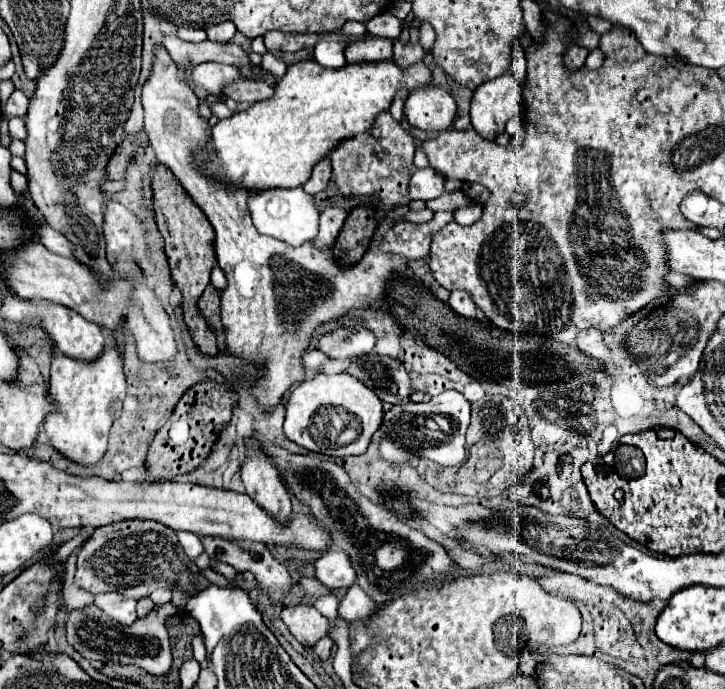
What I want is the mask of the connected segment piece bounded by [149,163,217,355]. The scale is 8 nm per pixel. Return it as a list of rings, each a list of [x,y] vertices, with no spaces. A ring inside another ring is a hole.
[[[155,163],[151,167],[149,179],[151,179],[151,191],[153,191],[151,207],[155,213],[155,221],[165,239],[165,253],[169,257],[173,279],[175,279],[177,287],[183,291],[183,307],[185,307],[187,327],[191,329],[201,353],[215,355],[217,353],[215,335],[209,331],[205,319],[201,317],[201,313],[197,309],[197,299],[203,293],[205,285],[209,283],[211,267],[217,263],[215,247],[213,247],[213,243],[215,243],[213,227],[209,225],[203,211],[193,203],[193,199],[185,193],[185,189],[181,189],[181,183],[173,177],[173,173],[163,163]]]

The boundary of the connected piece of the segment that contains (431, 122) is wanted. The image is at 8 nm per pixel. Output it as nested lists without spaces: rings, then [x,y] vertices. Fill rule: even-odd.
[[[423,85],[409,93],[405,101],[405,117],[409,125],[423,131],[449,129],[457,117],[453,95],[435,85]]]

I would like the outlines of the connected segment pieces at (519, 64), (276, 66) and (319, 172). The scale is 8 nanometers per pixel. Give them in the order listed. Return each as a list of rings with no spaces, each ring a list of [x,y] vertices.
[[[513,41],[513,65],[511,65],[511,73],[517,79],[517,83],[521,85],[521,89],[525,89],[525,53],[521,47],[521,41]]]
[[[269,51],[261,57],[261,67],[263,67],[265,71],[273,73],[275,77],[283,77],[283,75],[285,75],[285,71],[287,71],[285,63],[283,63],[279,57],[275,57],[273,53],[269,53]]]
[[[321,159],[315,167],[313,167],[313,173],[309,177],[309,181],[303,185],[303,191],[309,193],[309,195],[315,195],[319,191],[323,191],[327,187],[331,179],[331,169],[329,169],[329,161],[327,159]]]

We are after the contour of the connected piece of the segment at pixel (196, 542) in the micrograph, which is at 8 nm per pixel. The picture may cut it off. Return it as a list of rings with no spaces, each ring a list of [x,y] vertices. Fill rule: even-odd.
[[[181,531],[181,533],[177,533],[177,537],[179,537],[179,543],[183,545],[183,551],[185,551],[185,555],[187,555],[191,561],[195,561],[195,559],[197,559],[197,557],[203,553],[201,539],[199,539],[195,533]]]

